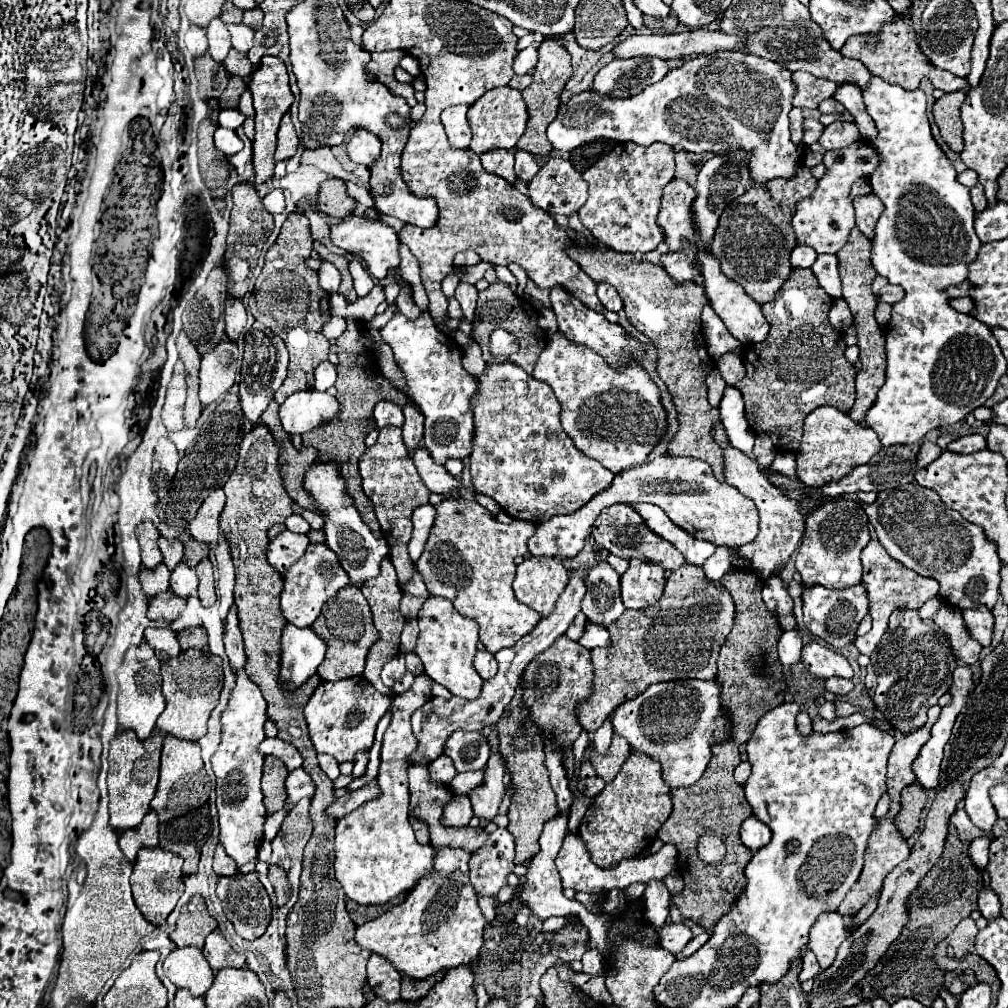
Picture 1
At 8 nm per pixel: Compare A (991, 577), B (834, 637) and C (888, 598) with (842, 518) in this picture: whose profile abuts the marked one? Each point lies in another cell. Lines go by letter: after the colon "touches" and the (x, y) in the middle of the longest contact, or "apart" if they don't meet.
A: touches (865, 513)
B: touches (830, 588)
C: touches (861, 560)

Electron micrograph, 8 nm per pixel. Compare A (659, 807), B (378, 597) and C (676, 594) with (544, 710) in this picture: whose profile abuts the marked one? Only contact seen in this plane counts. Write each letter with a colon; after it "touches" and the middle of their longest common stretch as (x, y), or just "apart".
A: apart
B: apart
C: touches (589, 694)

